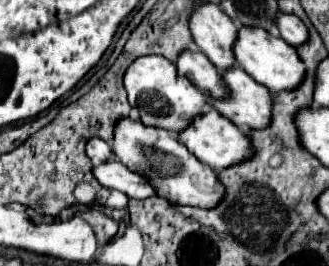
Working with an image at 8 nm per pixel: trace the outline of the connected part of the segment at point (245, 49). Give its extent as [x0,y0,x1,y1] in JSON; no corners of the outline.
[233,26,303,92]

